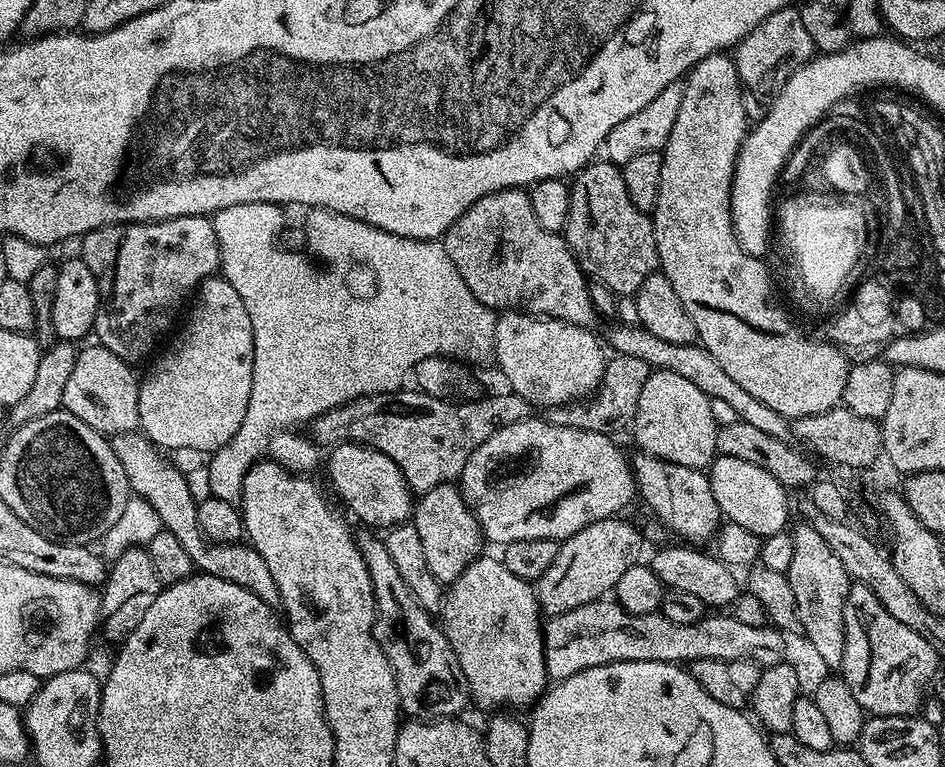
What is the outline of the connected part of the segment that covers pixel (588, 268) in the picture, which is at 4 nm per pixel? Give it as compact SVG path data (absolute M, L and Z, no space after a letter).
M600 158L585 164L579 172L575 173L573 180L576 181L571 181L570 184L572 197L568 225L564 227L562 233L564 239L568 241L568 249L580 263L580 269L584 271L585 277L604 282L617 297L635 297L642 282L646 282L646 278L650 278L650 274L657 271L660 263L651 215L638 210L638 206L630 202L630 194L626 194L623 171L607 159Z

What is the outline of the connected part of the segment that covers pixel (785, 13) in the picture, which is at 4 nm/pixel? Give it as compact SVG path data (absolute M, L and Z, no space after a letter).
M789 6L778 10L770 14L770 18L754 26L754 30L750 30L750 34L746 34L746 38L742 38L734 48L740 87L744 90L744 108L749 117L763 116L773 93L795 69L813 59L816 51L816 44L810 38L810 33L806 31L806 26L800 17L799 7Z

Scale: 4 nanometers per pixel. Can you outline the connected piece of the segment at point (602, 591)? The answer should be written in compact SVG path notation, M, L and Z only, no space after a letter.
M624 518L594 522L560 544L554 562L550 562L550 570L534 584L536 601L545 617L566 614L566 610L607 597L615 589L618 578L622 578L630 566L641 563L644 536L630 521L620 519Z

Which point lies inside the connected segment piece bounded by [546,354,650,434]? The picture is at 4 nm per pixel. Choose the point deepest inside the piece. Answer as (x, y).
(614, 404)

